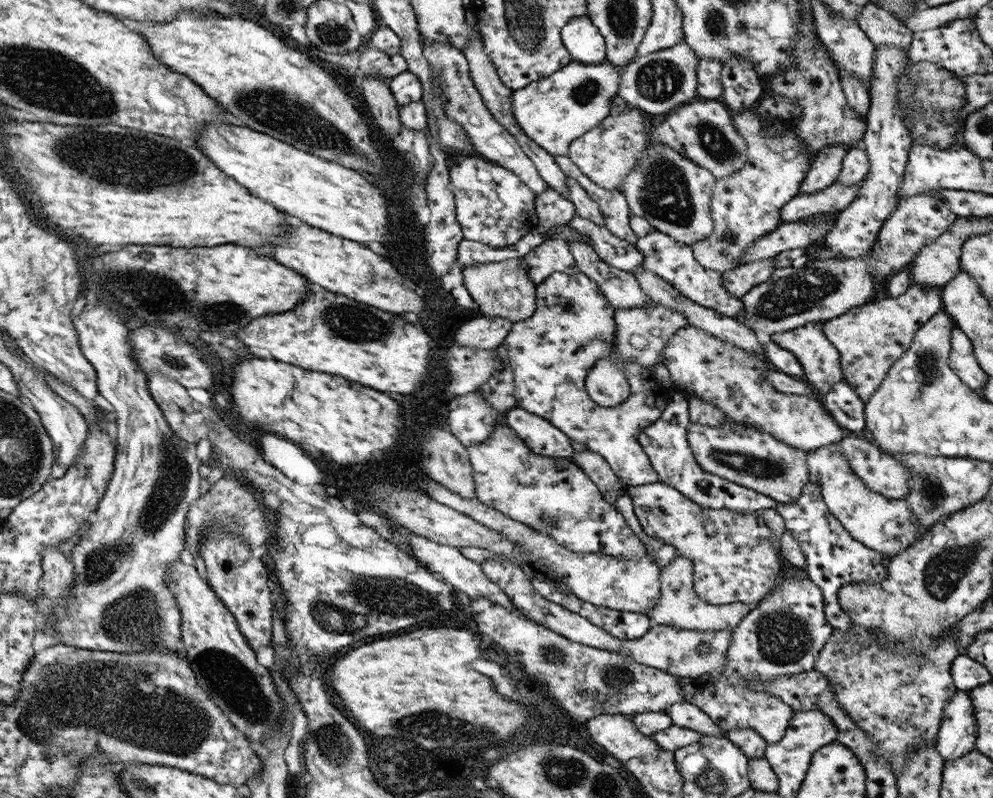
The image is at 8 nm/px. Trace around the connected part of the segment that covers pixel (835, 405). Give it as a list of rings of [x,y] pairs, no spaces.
[[[845,380],[837,382],[820,401],[831,411],[840,426],[846,426],[853,432],[860,432],[866,426],[864,420],[866,402],[860,400],[857,392],[852,390]]]

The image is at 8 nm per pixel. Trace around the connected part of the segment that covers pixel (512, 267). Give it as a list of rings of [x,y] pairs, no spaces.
[[[512,258],[464,269],[462,272],[464,286],[466,286],[472,300],[477,304],[477,308],[482,310],[484,315],[520,323],[534,314],[537,307],[535,299],[537,284],[534,284],[528,277],[528,269],[524,267],[522,260],[524,258]]]

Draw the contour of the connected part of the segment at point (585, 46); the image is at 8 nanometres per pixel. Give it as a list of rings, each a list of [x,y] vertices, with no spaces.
[[[588,15],[572,18],[563,26],[562,37],[575,62],[596,64],[607,58],[605,38]]]

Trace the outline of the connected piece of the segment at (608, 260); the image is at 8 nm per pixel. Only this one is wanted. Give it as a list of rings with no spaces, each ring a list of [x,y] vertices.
[[[578,214],[572,217],[567,225],[567,231],[573,230],[590,239],[590,246],[596,251],[602,262],[627,272],[634,272],[644,262],[644,254],[634,243],[628,243],[614,237],[606,228],[580,218]]]

